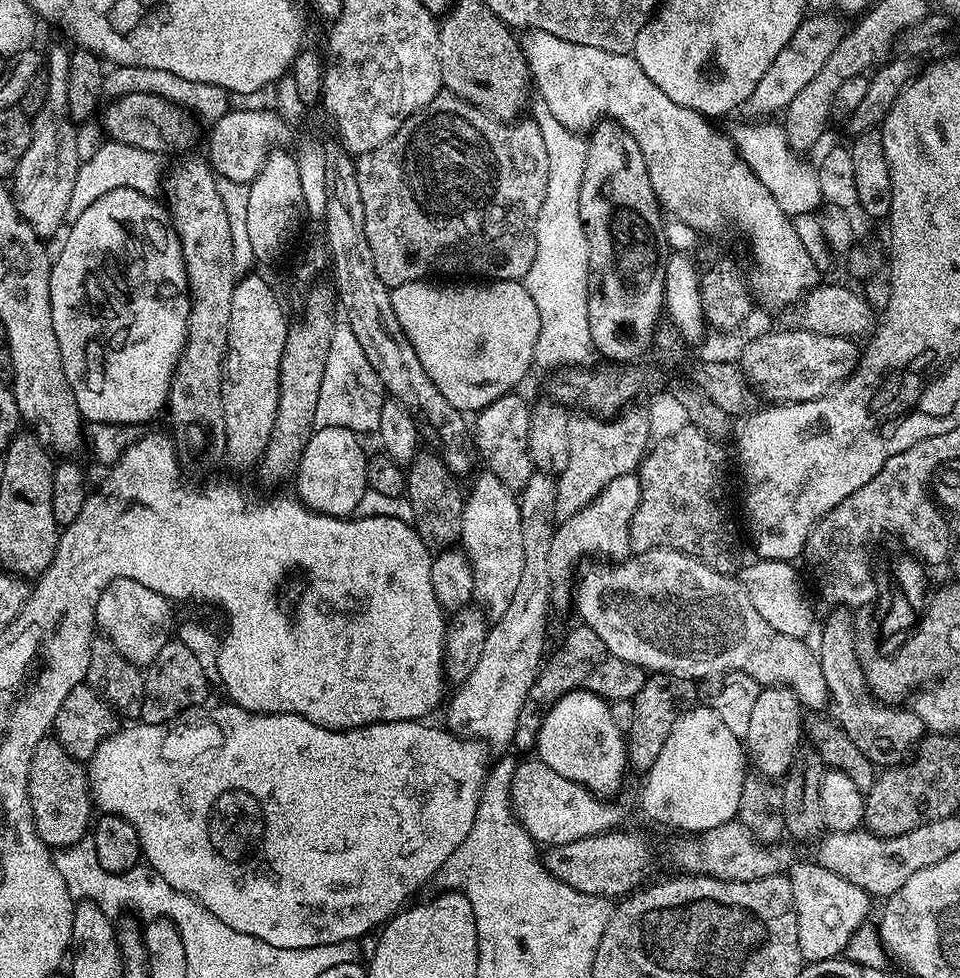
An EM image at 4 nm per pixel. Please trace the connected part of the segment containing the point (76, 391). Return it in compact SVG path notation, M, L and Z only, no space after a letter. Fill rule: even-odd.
M123 188L94 202L94 206L86 206L71 221L67 229L68 241L60 248L60 253L55 253L52 261L52 273L50 274L50 306L54 318L54 334L58 334L58 350L62 354L62 370L68 379L70 390L74 394L74 402L78 402L78 410L85 421L94 423L112 423L139 426L147 420L155 418L159 412L165 411L168 403L168 392L172 389L172 375L176 369L176 363L186 342L186 330L188 329L188 315L190 314L191 299L188 296L188 275L184 269L184 259L180 249L180 239L175 231L166 223L166 212L152 201L151 195Z

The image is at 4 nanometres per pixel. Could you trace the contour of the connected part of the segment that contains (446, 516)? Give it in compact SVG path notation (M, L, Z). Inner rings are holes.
M434 450L417 451L412 463L407 465L406 495L414 510L411 525L433 553L451 549L460 539L466 499L465 489L460 489L460 484L461 481Z

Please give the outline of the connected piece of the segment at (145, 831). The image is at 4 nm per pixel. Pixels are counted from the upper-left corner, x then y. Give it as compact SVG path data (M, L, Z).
M231 702L223 703L188 708L165 724L136 722L133 728L121 727L110 739L104 740L102 746L98 746L92 759L87 761L86 771L95 807L109 816L126 818L126 822L138 830L140 850L147 867L162 874L174 890L193 896L203 908L214 914L214 918L222 918L230 930L250 934L282 950L330 946L343 940L359 941L360 936L366 935L372 927L383 925L401 911L413 899L411 896L427 880L435 877L446 858L462 846L466 834L470 834L490 764L489 749L481 741L455 735L444 726L431 728L428 722L419 720L333 730L292 712L251 712Z

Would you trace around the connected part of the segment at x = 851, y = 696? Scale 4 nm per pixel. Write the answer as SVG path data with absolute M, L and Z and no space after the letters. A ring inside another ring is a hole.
M839 606L833 607L831 611L820 628L820 648L818 647L822 678L826 678L830 697L831 715L842 726L842 730L850 734L850 742L854 742L854 746L858 746L858 750L862 750L862 754L866 754L866 758L870 758L877 769L883 770L905 763L926 735L922 718L918 718L914 710L908 709L907 712L900 708L904 706L893 706L876 699L868 691L868 683L862 674L854 646L853 613Z

